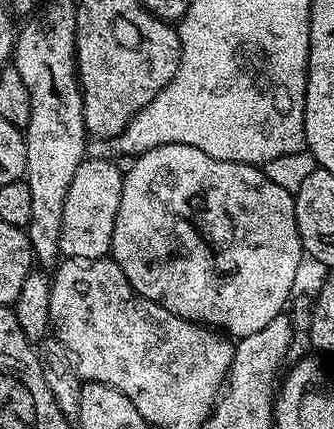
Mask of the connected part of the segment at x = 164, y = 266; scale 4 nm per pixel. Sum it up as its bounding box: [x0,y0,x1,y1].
[109,144,304,339]

